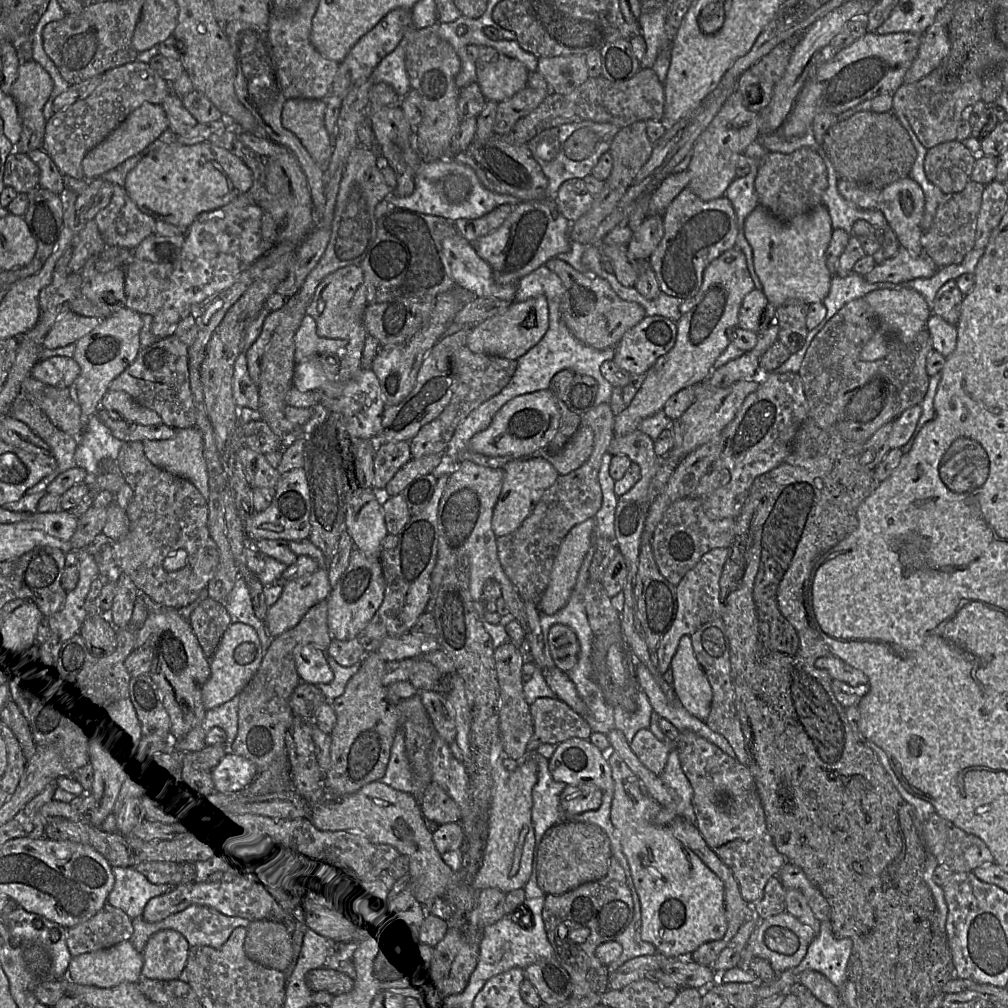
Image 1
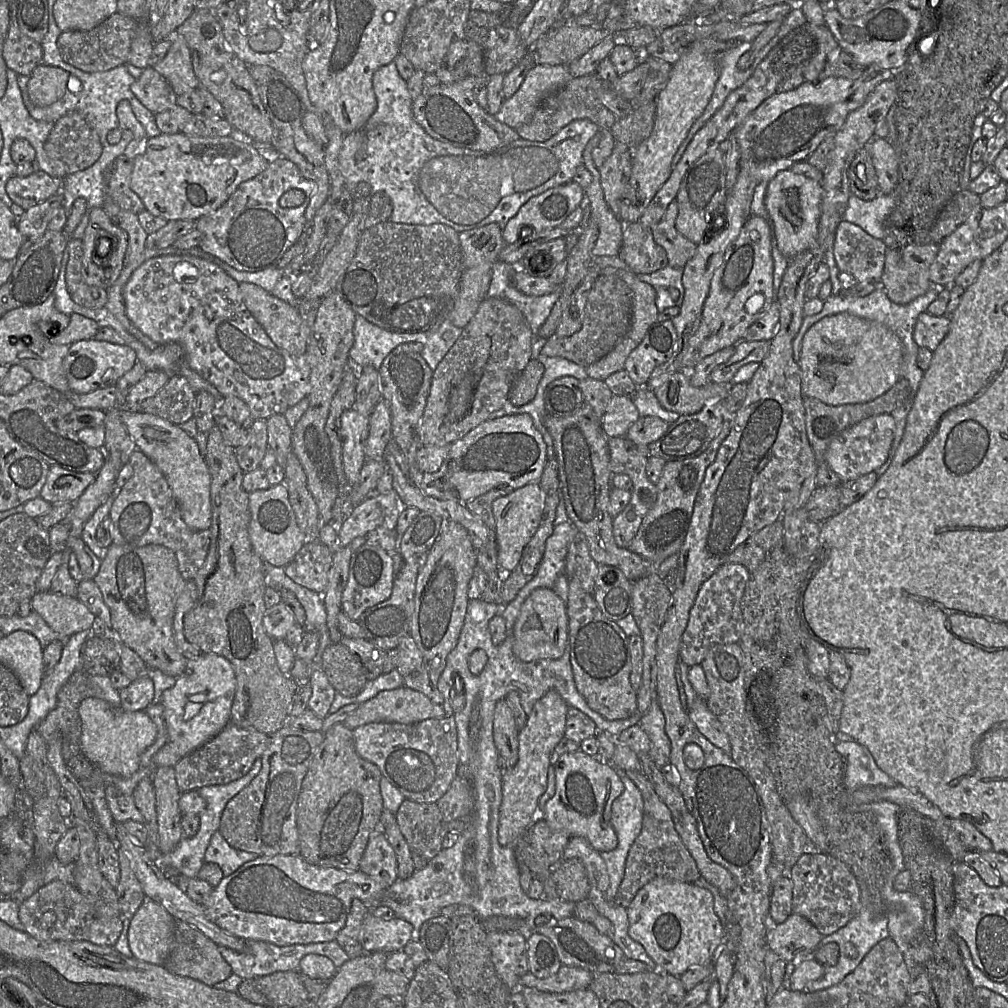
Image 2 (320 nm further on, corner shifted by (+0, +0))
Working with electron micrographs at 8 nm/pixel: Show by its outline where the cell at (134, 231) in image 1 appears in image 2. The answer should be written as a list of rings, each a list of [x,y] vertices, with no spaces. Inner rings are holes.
[[[123,154],[115,160],[108,172],[106,181],[106,195],[121,209],[139,214],[145,207],[138,195],[130,188],[131,173],[134,159]]]

